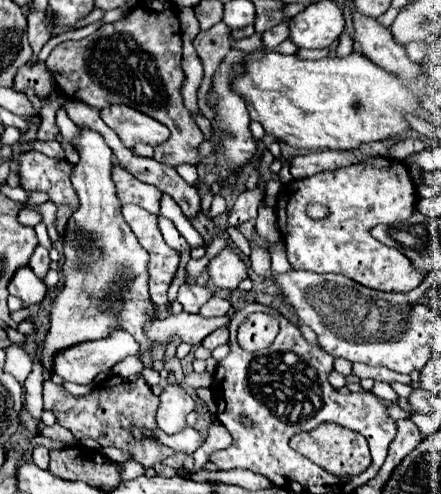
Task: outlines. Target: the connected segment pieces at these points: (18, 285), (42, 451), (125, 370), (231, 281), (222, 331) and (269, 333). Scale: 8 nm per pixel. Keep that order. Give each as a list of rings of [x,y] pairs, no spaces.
[[[28,266],[20,268],[20,272],[16,272],[8,290],[12,296],[16,296],[24,302],[24,308],[32,308],[32,306],[40,304],[46,294],[46,286]]]
[[[36,448],[36,450],[32,452],[32,460],[34,460],[34,464],[36,464],[38,468],[42,468],[42,470],[48,470],[50,456],[48,456],[48,450],[46,450],[46,448]]]
[[[128,356],[128,358],[124,358],[122,362],[118,362],[118,364],[112,368],[112,372],[118,374],[118,376],[132,376],[132,374],[140,374],[142,368],[144,368],[144,366],[140,364],[138,356]]]
[[[232,244],[224,246],[212,260],[208,266],[210,278],[218,288],[238,288],[238,284],[248,278],[246,272],[246,264],[240,258],[240,254],[232,248]]]
[[[224,326],[224,328],[218,328],[216,332],[212,332],[208,338],[204,338],[202,340],[202,346],[208,348],[208,350],[214,350],[216,346],[226,344],[226,342],[228,342],[228,328]]]
[[[252,312],[238,328],[238,344],[246,352],[258,352],[272,344],[278,334],[278,320],[266,312]]]

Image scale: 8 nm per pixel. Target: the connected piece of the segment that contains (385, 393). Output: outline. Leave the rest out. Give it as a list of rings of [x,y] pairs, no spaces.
[[[376,382],[374,388],[372,388],[372,394],[382,398],[382,400],[388,400],[388,402],[396,402],[398,400],[398,394],[392,390],[392,386],[384,384],[384,382]]]

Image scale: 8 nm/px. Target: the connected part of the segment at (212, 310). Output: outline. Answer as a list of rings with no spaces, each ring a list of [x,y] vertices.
[[[212,296],[202,308],[200,308],[200,314],[204,318],[212,318],[212,316],[224,316],[230,308],[230,302],[228,300],[222,300],[218,296]]]

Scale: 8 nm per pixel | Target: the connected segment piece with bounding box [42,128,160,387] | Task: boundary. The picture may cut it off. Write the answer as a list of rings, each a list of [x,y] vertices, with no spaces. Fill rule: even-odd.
[[[80,128],[80,136],[72,140],[80,160],[72,168],[72,186],[80,198],[80,208],[68,220],[64,234],[64,288],[52,304],[52,326],[44,338],[42,364],[52,372],[54,356],[70,346],[98,340],[108,336],[116,328],[128,330],[142,344],[140,360],[146,364],[142,376],[150,387],[157,385],[160,376],[150,370],[152,346],[144,340],[144,324],[152,318],[148,312],[154,308],[148,296],[148,252],[138,244],[130,226],[122,220],[122,204],[116,196],[112,182],[114,154],[104,138],[90,130]],[[124,308],[124,320],[120,316]]]

